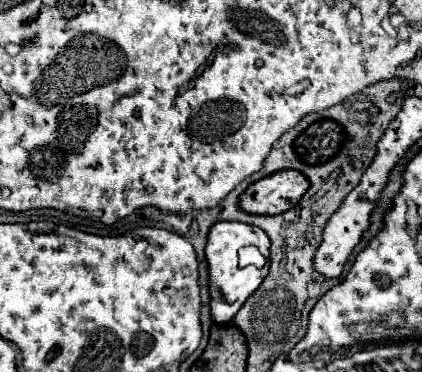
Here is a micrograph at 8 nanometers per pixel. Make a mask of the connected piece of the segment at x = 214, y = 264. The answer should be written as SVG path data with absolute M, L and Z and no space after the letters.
M218 222L208 232L206 242L206 262L208 262L208 288L210 288L210 316L214 324L230 324L234 314L242 308L246 298L256 292L256 288L266 278L266 268L240 268L236 262L236 254L244 246L256 246L264 256L270 252L270 238L256 226L244 222Z

